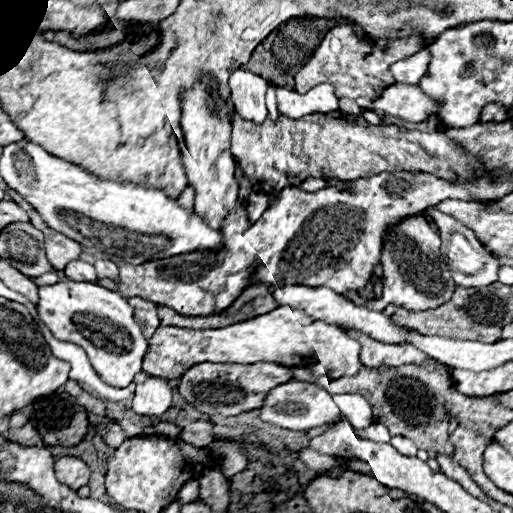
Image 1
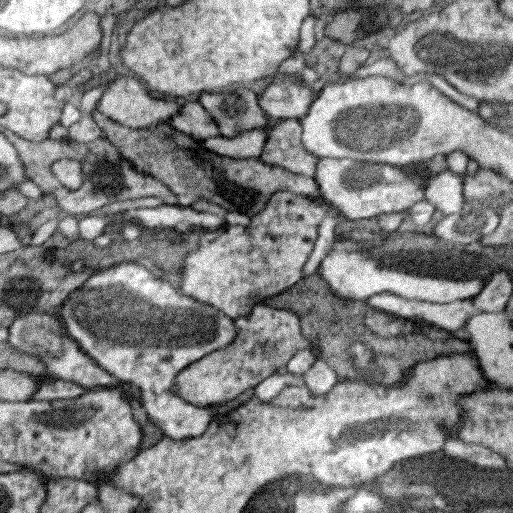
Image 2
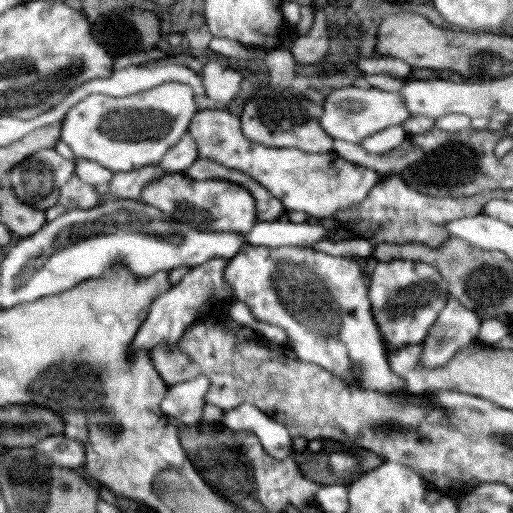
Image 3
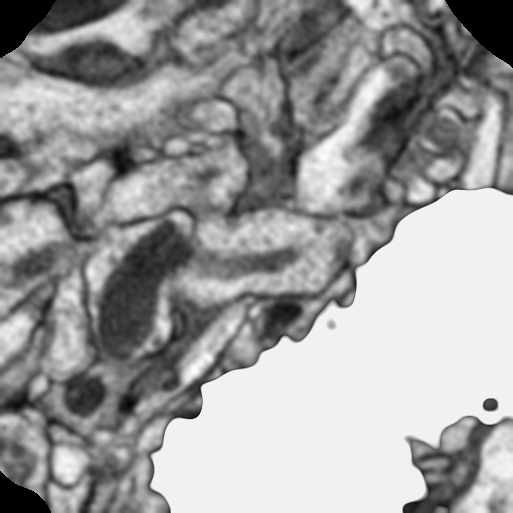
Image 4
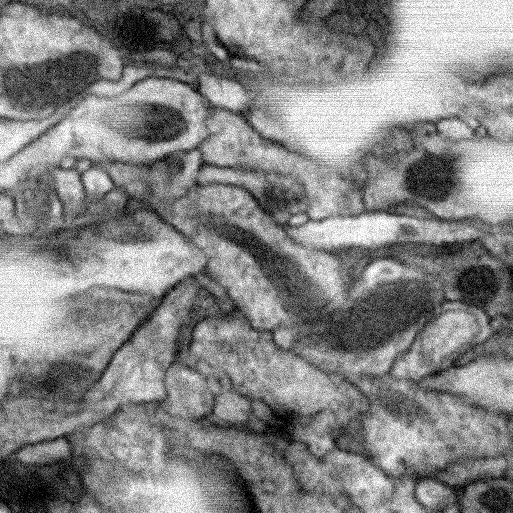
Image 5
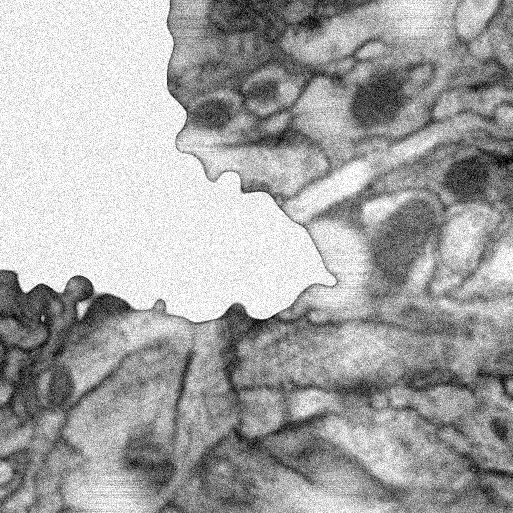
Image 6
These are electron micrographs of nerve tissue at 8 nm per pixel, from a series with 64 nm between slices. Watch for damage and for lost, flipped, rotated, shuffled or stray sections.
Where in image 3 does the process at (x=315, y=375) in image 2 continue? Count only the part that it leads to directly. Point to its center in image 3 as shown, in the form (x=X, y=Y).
(x=184, y=401)

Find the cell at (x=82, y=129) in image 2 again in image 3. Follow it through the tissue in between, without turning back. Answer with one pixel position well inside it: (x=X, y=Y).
(x=448, y=123)

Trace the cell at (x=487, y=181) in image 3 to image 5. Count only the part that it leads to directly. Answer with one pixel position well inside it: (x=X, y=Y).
(x=431, y=173)

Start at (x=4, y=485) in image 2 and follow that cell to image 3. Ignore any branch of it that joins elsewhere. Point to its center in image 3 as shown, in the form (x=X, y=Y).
(x=484, y=511)

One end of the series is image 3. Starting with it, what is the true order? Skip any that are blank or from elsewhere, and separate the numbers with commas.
3, 1, 6, 5, 4, 2

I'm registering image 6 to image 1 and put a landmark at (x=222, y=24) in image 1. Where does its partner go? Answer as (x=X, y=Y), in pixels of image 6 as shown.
(x=235, y=483)

